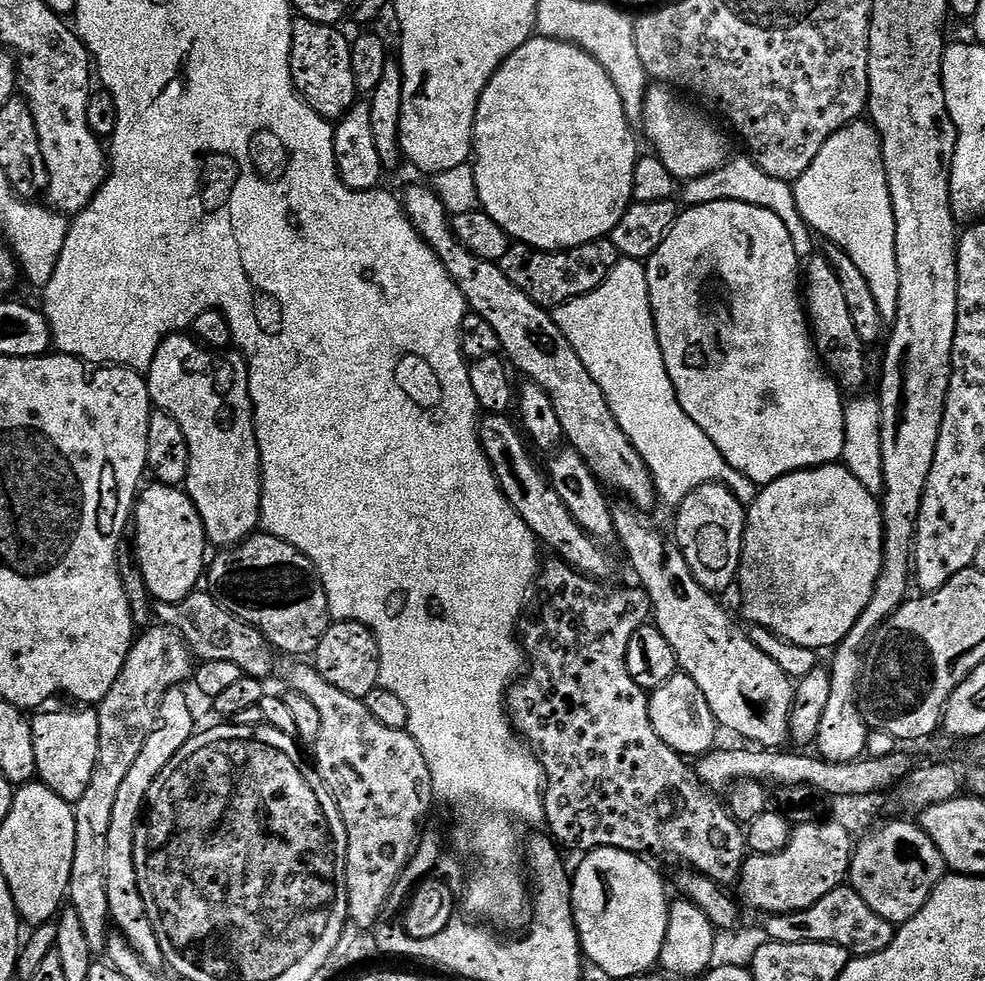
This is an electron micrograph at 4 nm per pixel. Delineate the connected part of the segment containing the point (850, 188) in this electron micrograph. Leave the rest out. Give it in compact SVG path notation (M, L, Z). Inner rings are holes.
M868 122L848 124L838 134L834 134L818 150L818 158L794 182L796 193L796 210L799 219L809 224L816 232L821 232L824 240L833 240L862 270L866 282L870 282L870 290L878 302L878 310L882 310L885 321L896 319L898 310L898 266L896 265L896 223L894 210L890 202L890 190L884 173L884 159L880 153L880 136Z

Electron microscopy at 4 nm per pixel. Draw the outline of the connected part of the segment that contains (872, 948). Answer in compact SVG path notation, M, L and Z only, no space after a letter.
M850 886L830 890L830 894L826 894L826 898L814 902L814 906L801 912L768 914L763 917L763 920L764 932L768 935L765 937L771 942L782 942L783 944L803 940L830 942L842 946L842 950L846 950L849 957L852 958L878 954L882 950L886 950L886 946L890 946L890 942L894 942L897 930L897 925L882 918L882 914L874 914L874 910L870 910L870 906L866 906L862 894L858 894Z

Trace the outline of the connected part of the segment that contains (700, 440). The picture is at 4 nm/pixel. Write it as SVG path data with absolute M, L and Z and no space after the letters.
M621 258L618 266L610 270L610 278L598 286L598 290L590 290L590 294L582 294L578 298L559 304L551 309L552 320L566 334L566 342L574 346L574 354L582 358L582 366L590 370L590 378L598 382L602 394L606 394L606 402L618 418L618 426L630 438L634 450L642 454L642 462L650 470L654 478L656 495L669 506L680 504L698 486L703 484L725 484L726 487L738 498L738 502L749 505L754 502L758 485L746 474L734 470L722 458L718 446L706 438L706 434L695 422L682 410L682 406L676 397L674 386L670 382L670 374L666 370L666 362L662 358L662 350L656 333L656 315L652 312L652 299L648 293L648 270L639 260L625 260Z

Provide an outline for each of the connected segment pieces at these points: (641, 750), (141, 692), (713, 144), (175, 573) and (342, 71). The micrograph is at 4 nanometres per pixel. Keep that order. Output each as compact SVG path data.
M552 558L552 561L543 565L538 577L538 592L544 595L545 604L541 606L540 613L533 620L525 619L518 628L518 639L526 657L526 674L521 675L508 690L506 707L509 721L519 739L523 740L532 749L540 765L544 767L546 783L544 785L544 820L548 824L547 831L565 849L573 848L579 854L593 852L595 848L617 848L623 852L649 854L657 852L660 856L677 856L691 871L701 872L721 886L735 885L740 879L740 871L746 859L746 832L745 829L729 814L725 801L717 793L709 790L699 779L695 771L686 765L685 757L679 756L650 726L650 710L648 709L649 693L630 678L630 670L626 666L626 650L630 646L630 638L634 630L643 624L649 623L652 607L648 595L639 586L633 588L604 588L601 581L571 568L565 560Z
M152 626L147 630L141 631L139 635L135 637L130 654L126 658L126 662L122 666L122 674L118 674L118 678L114 682L114 686L110 686L110 694L106 694L104 701L98 705L98 711L100 714L100 741L98 742L98 758L100 759L94 770L94 778L90 778L90 786L86 786L86 794L82 794L82 798L78 798L74 805L74 870L70 870L70 886L68 887L68 894L66 897L67 903L74 909L78 910L78 919L82 922L82 930L86 934L86 942L90 945L90 950L93 954L100 954L107 949L108 938L110 935L110 902L106 899L106 845L108 835L110 834L110 817L112 817L114 811L114 802L118 795L118 789L122 786L123 780L126 778L126 774L130 770L130 766L134 766L134 762L138 759L138 754L142 754L142 746L146 746L146 738L150 738L150 734L156 728L156 721L160 718L160 703L162 698L170 689L183 685L184 679L191 677L194 672L194 657L191 652L188 651L184 640L176 632L173 632L171 628L165 628L163 626Z
M652 86L644 94L644 118L642 128L648 131L648 140L653 144L655 155L674 174L677 182L685 182L710 174L726 160L724 140L720 132L699 112L701 109L687 108L668 86Z
M157 483L141 491L134 505L134 528L135 524L135 556L151 599L161 604L177 604L191 592L197 591L199 584L196 583L199 580L201 583L206 572L210 545L202 518L187 491Z
M297 15L292 22L290 70L296 93L322 119L329 122L342 119L358 100L354 86L354 65L350 63L352 40L344 37L339 30L339 27L314 22L301 15Z

